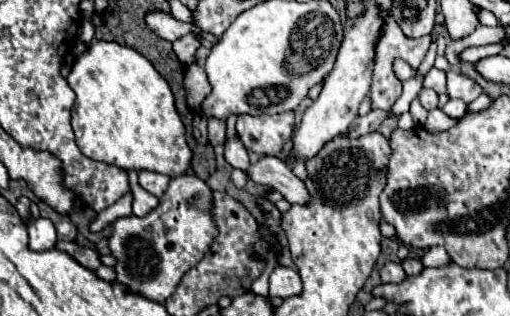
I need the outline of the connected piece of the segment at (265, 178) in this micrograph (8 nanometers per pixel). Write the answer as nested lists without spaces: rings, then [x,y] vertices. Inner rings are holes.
[[[262,157],[258,163],[250,165],[248,177],[254,183],[272,187],[284,195],[286,201],[298,205],[310,205],[310,193],[302,179],[298,179],[290,165],[278,157]]]

